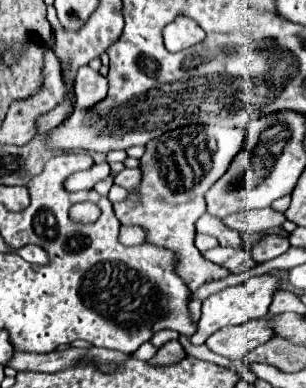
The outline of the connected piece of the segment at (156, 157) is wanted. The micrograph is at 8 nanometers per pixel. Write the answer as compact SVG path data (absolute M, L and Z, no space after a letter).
M191 126L179 134L165 134L153 138L145 146L141 158L143 182L135 194L129 194L125 202L115 204L115 214L121 224L135 224L145 228L147 244L173 250L177 254L177 276L183 278L187 288L195 292L199 286L229 276L223 266L213 266L205 260L193 244L195 222L205 214L203 194L217 182L229 168L231 160L243 146L243 128L221 126Z

